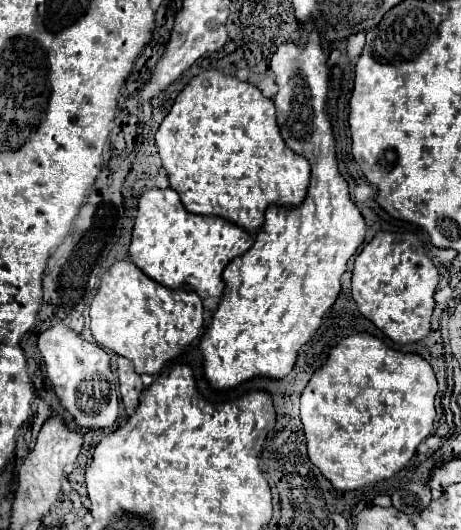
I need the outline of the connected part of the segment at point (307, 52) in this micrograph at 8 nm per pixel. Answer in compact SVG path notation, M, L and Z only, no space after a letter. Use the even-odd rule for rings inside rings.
M313 29L307 37L307 43L281 43L271 57L271 71L275 73L275 83L279 87L273 103L277 109L277 125L281 129L281 137L289 149L295 149L295 153L303 155L311 163L311 183L301 205L271 205L265 211L265 223L257 231L253 247L245 255L233 259L223 271L223 299L213 313L201 341L205 377L215 389L231 389L255 375L283 379L291 371L297 359L297 351L313 337L325 311L337 301L341 291L339 277L345 273L347 261L361 247L367 233L361 211L349 199L349 185L337 169L335 137L327 113L331 67L321 43L321 33Z

